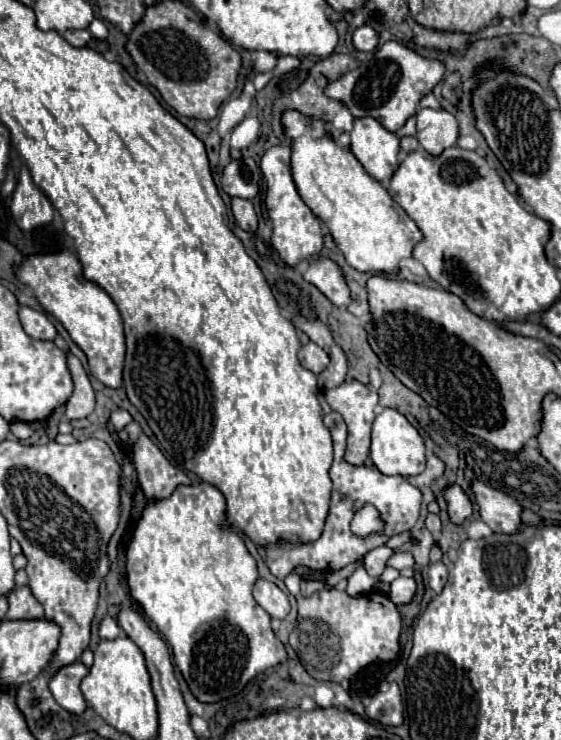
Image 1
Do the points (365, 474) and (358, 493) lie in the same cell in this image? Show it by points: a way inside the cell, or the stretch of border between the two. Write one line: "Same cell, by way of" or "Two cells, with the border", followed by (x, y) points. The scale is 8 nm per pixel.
Same cell, by way of (363, 492)

